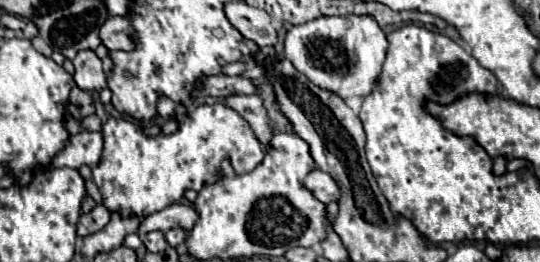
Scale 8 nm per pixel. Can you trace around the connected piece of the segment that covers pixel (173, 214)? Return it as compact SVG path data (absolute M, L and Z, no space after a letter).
M172 204L156 214L146 216L146 220L142 222L142 226L138 228L138 234L148 234L152 230L172 230L172 228L184 228L186 232L190 232L194 228L198 220L198 212L192 206L184 206L184 204Z

